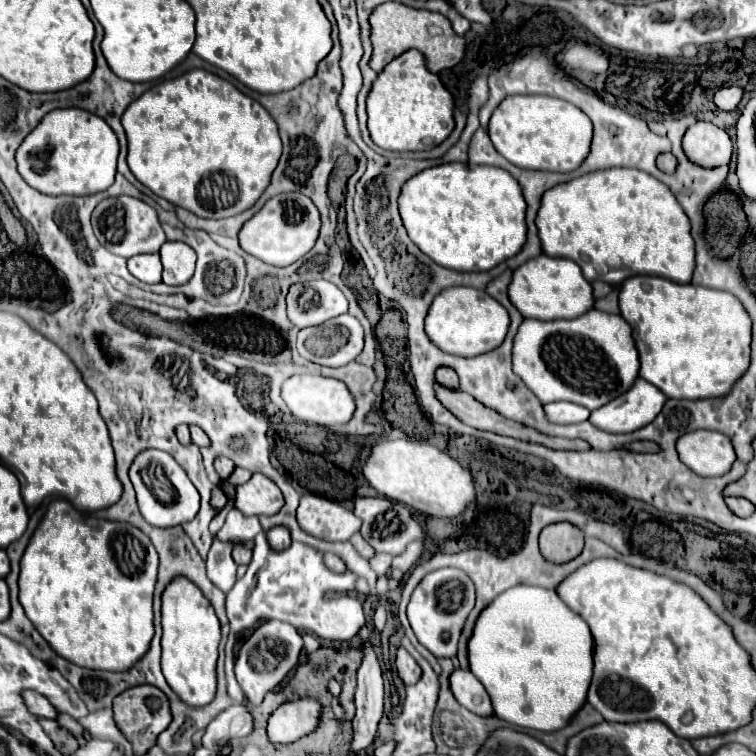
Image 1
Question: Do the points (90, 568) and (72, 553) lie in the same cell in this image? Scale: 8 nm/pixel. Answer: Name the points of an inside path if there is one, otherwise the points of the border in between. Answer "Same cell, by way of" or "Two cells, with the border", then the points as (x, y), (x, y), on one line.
Same cell, by way of (89, 574)

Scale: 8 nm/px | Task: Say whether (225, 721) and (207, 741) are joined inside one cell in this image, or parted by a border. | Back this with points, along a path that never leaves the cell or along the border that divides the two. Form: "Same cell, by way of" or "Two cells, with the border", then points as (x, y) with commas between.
Same cell, by way of (213, 729)

